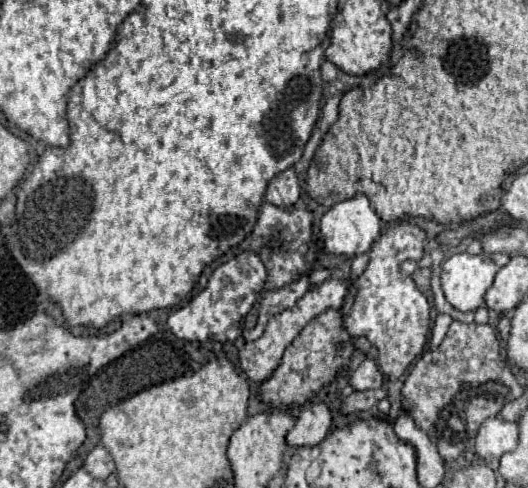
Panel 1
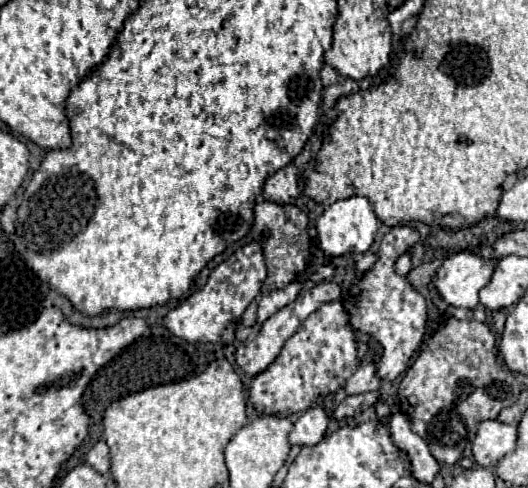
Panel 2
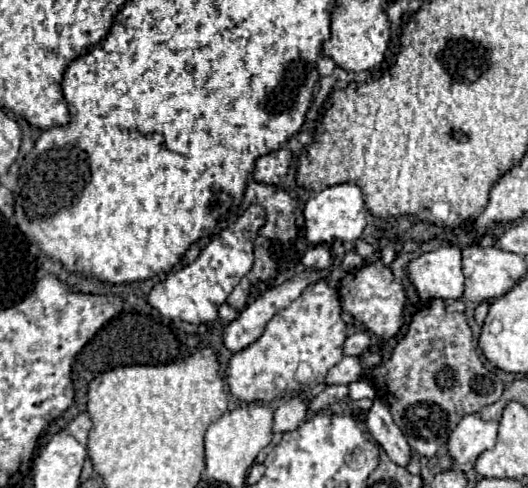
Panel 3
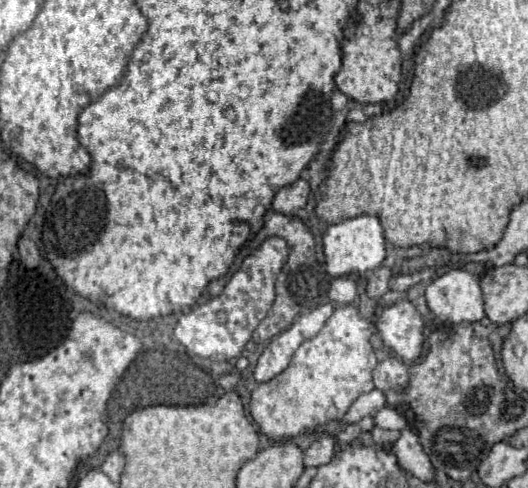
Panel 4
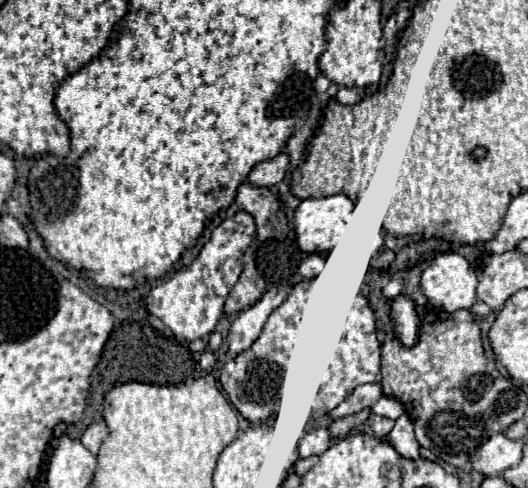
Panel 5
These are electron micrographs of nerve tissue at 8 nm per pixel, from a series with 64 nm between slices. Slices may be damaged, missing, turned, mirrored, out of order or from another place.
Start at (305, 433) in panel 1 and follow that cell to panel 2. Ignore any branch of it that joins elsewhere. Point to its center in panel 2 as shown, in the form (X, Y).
(308, 431)

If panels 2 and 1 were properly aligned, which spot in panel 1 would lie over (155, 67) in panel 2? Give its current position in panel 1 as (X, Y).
(155, 67)

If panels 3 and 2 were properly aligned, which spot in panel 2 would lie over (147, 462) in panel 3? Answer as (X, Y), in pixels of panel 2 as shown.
(168, 483)

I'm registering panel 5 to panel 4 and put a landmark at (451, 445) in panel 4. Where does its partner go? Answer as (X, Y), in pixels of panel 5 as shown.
(448, 433)

